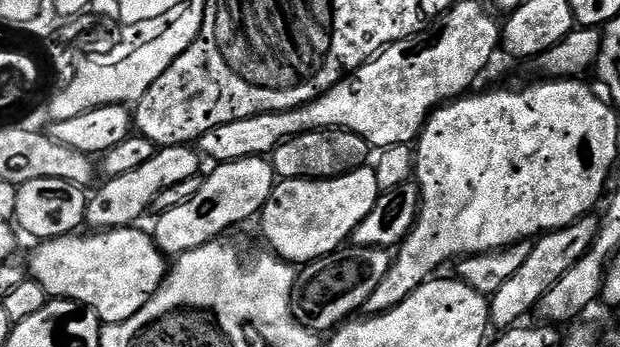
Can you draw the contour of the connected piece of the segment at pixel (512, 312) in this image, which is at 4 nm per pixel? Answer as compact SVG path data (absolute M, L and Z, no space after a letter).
M589 213L584 218L574 221L557 231L547 232L532 243L532 252L530 257L510 277L510 281L502 284L498 290L490 297L490 323L496 329L511 329L521 322L524 314L535 312L536 302L548 292L550 285L562 277L576 262L583 257L592 247L597 233L600 232L600 224L597 216Z

